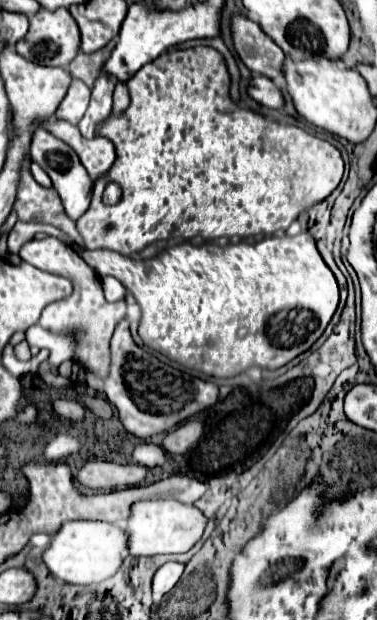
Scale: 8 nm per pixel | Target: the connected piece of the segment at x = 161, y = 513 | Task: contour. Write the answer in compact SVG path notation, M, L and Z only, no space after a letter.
M155 500L133 504L131 518L127 522L129 552L133 556L157 556L157 554L177 554L187 552L201 540L207 518L195 506L179 504L177 500Z

